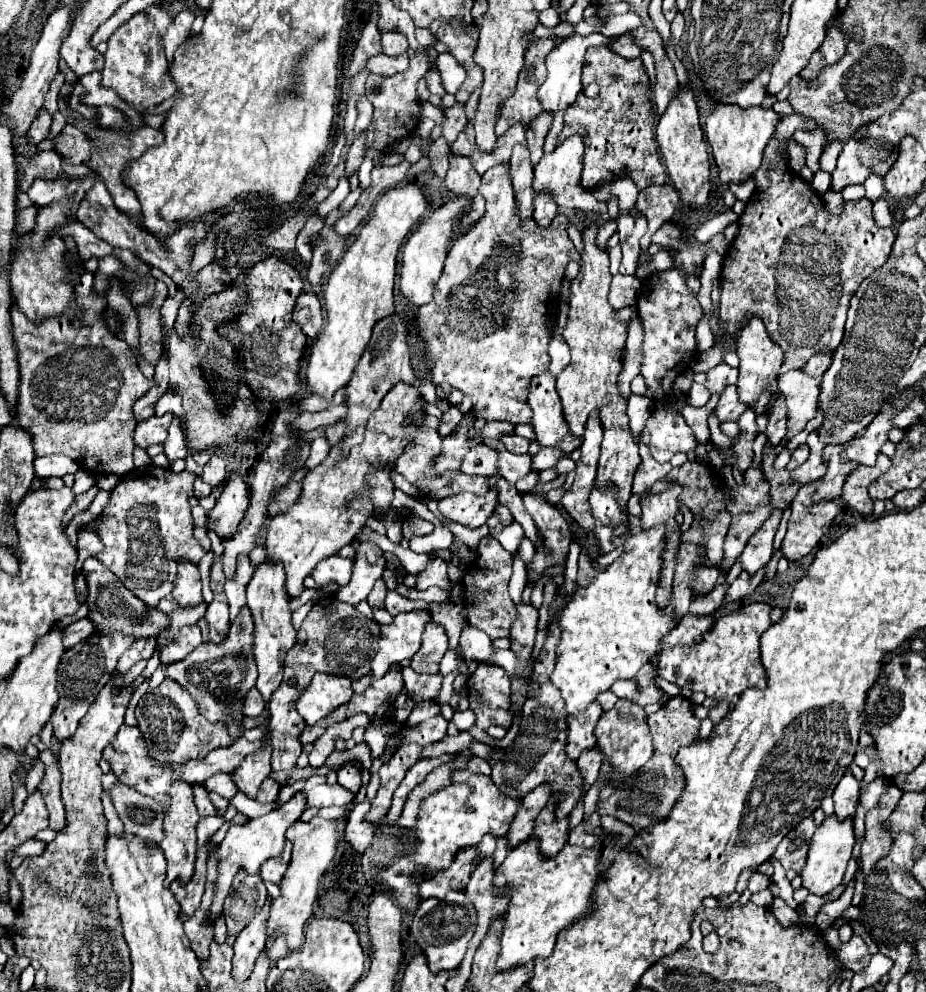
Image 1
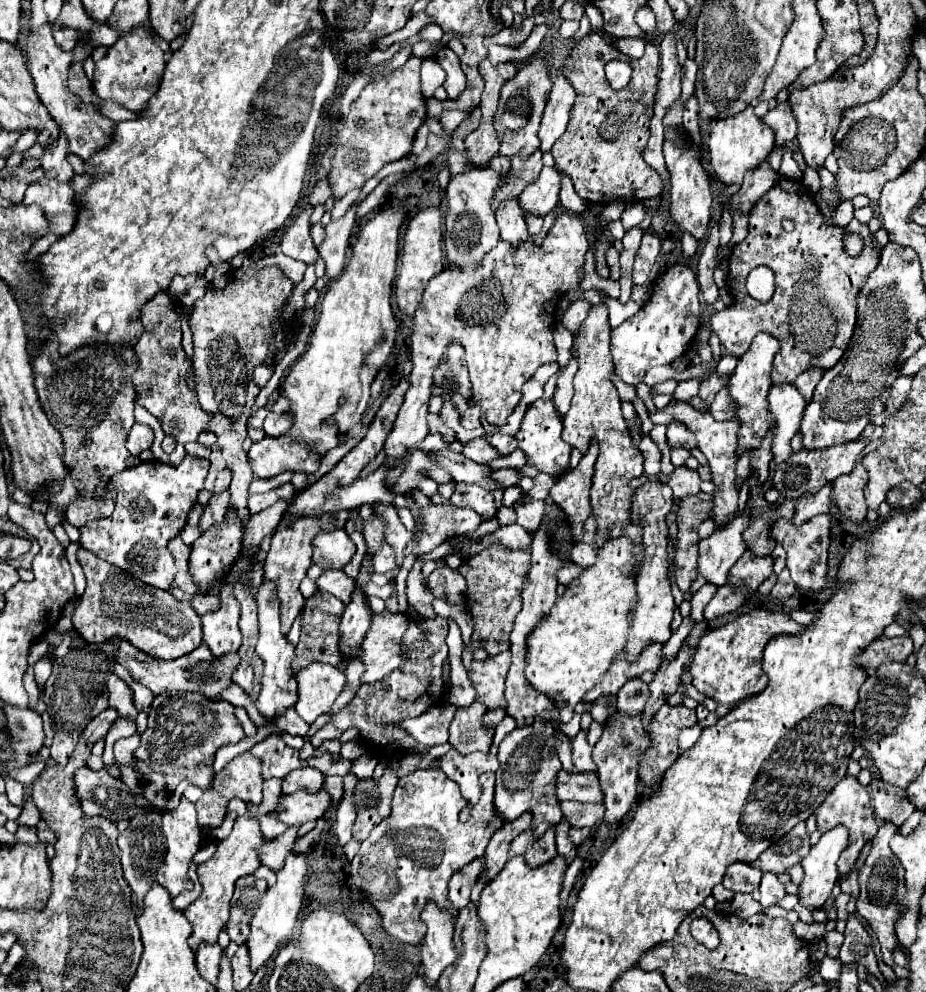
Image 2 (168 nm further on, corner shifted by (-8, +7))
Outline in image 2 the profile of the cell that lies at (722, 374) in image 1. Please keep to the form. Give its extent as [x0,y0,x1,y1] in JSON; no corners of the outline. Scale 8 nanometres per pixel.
[698,373,728,409]

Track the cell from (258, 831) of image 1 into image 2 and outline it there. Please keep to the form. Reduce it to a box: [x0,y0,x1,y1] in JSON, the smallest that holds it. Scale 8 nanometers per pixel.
[182,817,264,953]

